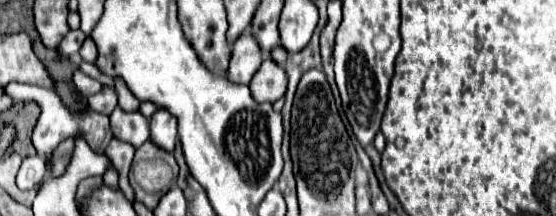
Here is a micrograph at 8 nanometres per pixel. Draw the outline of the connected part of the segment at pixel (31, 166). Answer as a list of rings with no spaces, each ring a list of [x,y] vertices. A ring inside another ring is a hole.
[[[38,155],[26,157],[22,161],[22,165],[20,165],[20,171],[18,171],[18,177],[16,177],[16,185],[22,191],[32,189],[36,183],[42,181],[44,175],[46,175],[46,163]]]

